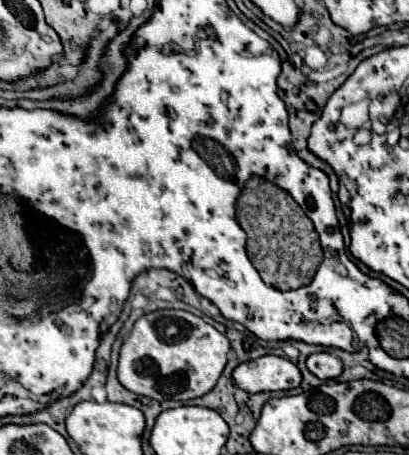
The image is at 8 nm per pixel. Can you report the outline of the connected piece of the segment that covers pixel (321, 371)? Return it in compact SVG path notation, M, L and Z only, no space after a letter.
M318 352L318 354L310 354L306 360L308 370L318 376L320 380L328 380L328 378L338 378L342 374L342 362L328 354L328 352Z

